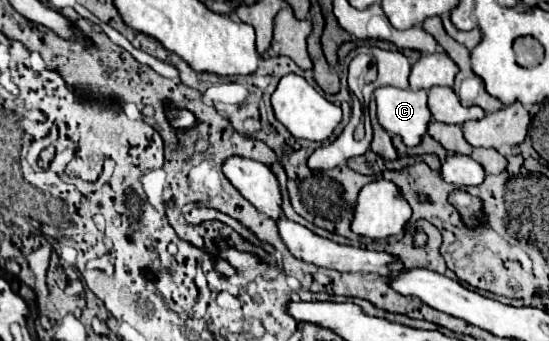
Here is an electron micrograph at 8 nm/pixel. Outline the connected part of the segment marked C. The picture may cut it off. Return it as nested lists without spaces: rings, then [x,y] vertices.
[[[379,87],[375,91],[375,101],[377,119],[385,131],[389,131],[389,135],[401,135],[405,145],[417,145],[431,121],[427,91]]]

